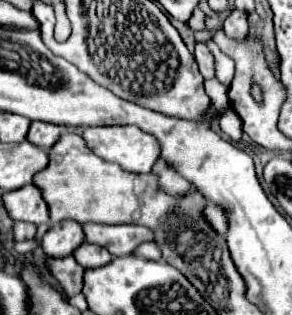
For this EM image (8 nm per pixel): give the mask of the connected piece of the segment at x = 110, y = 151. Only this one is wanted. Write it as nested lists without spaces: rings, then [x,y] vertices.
[[[126,124],[126,126],[90,126],[90,128],[84,128],[82,138],[86,140],[86,144],[90,146],[90,150],[96,156],[100,156],[106,162],[120,164],[128,172],[136,172],[136,174],[150,172],[152,166],[156,164],[156,160],[160,158],[158,140],[154,136],[146,134],[144,130],[140,130],[138,126],[130,126],[130,124]]]

